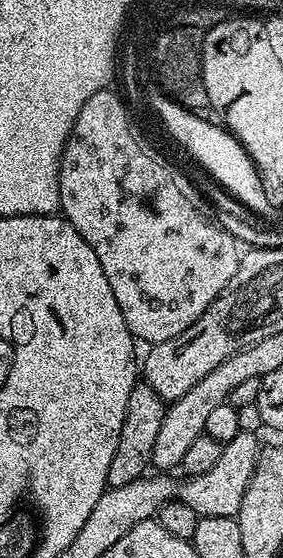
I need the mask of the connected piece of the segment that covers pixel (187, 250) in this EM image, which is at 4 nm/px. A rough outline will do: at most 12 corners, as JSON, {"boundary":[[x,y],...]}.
{"boundary":[[79,109],[59,211],[134,340],[171,341],[235,277],[239,242],[133,135]]}

